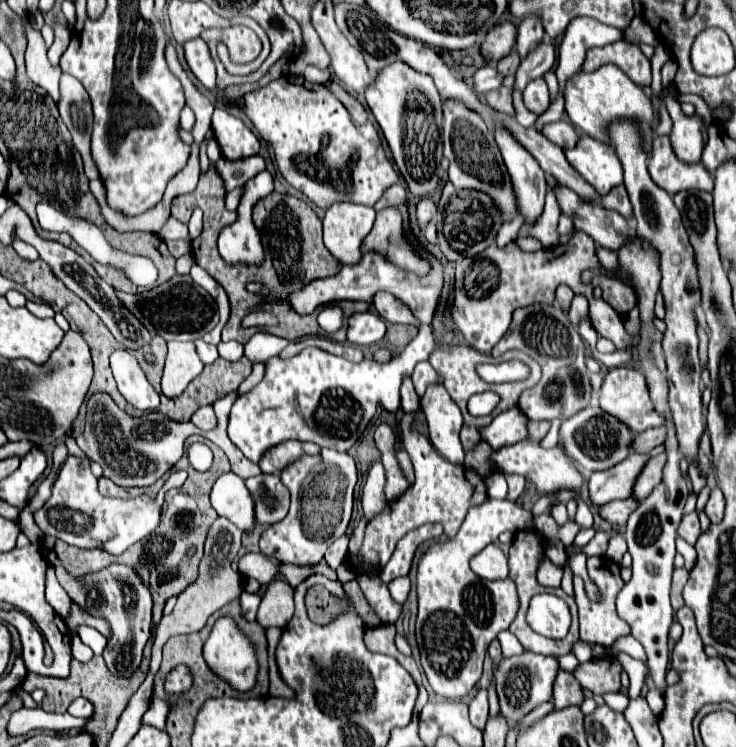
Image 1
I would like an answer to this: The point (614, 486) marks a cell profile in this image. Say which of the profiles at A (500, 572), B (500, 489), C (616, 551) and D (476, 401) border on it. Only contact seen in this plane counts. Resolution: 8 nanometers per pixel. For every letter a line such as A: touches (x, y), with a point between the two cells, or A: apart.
A: apart
B: apart
C: apart
D: apart

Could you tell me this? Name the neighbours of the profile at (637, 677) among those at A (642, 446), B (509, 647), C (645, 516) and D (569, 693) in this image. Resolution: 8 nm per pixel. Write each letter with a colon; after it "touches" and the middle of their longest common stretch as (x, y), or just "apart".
A: apart
B: apart
C: touches (648, 672)
D: apart

